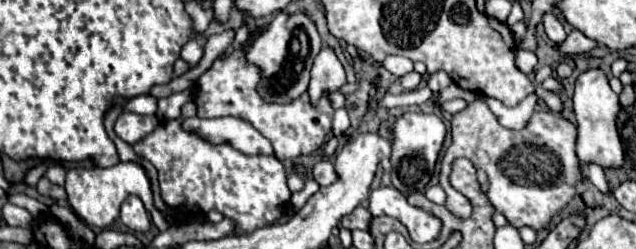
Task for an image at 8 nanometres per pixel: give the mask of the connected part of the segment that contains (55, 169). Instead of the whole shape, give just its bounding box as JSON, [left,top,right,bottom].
[45,165,65,185]

